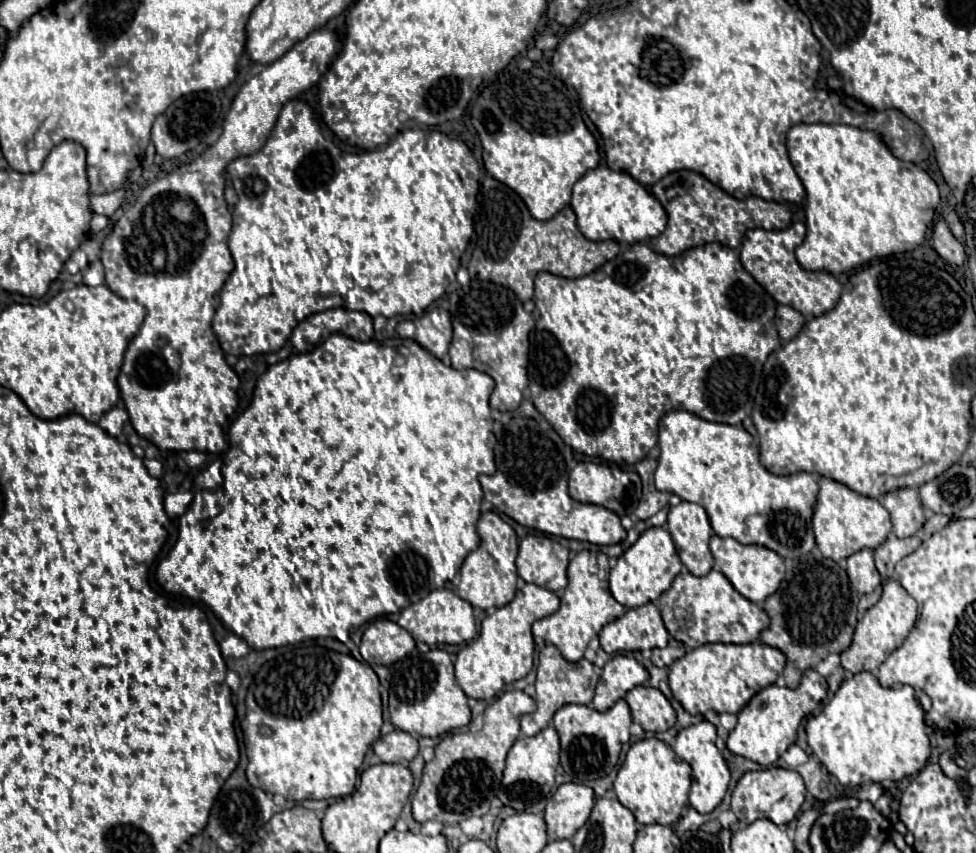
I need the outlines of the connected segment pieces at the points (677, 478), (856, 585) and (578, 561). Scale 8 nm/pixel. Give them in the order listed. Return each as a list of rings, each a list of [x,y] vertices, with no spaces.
[[[669,411],[661,417],[659,421],[659,449],[661,449],[661,455],[657,459],[657,469],[655,469],[655,487],[659,491],[667,491],[667,493],[675,493],[679,495],[683,501],[691,501],[691,503],[699,503],[705,507],[709,519],[711,519],[711,527],[713,531],[719,535],[719,537],[733,537],[737,539],[739,543],[743,545],[765,545],[769,549],[773,549],[775,553],[779,553],[781,557],[801,557],[805,553],[809,553],[813,547],[815,547],[815,537],[813,537],[813,531],[811,531],[811,511],[813,511],[813,505],[815,505],[815,499],[817,499],[817,491],[819,491],[819,485],[817,485],[817,477],[801,471],[801,473],[793,473],[793,475],[773,475],[769,473],[761,463],[759,463],[759,445],[757,441],[743,429],[743,427],[735,427],[735,425],[725,425],[725,423],[713,423],[713,421],[705,421],[689,411]]]
[[[861,549],[847,557],[847,575],[851,587],[859,593],[871,593],[881,583],[879,571],[873,563],[871,549]]]
[[[581,551],[567,567],[567,587],[561,595],[561,607],[533,623],[533,635],[551,641],[567,661],[579,661],[591,639],[597,637],[603,625],[619,619],[625,607],[617,603],[609,591],[609,559],[601,551]]]

